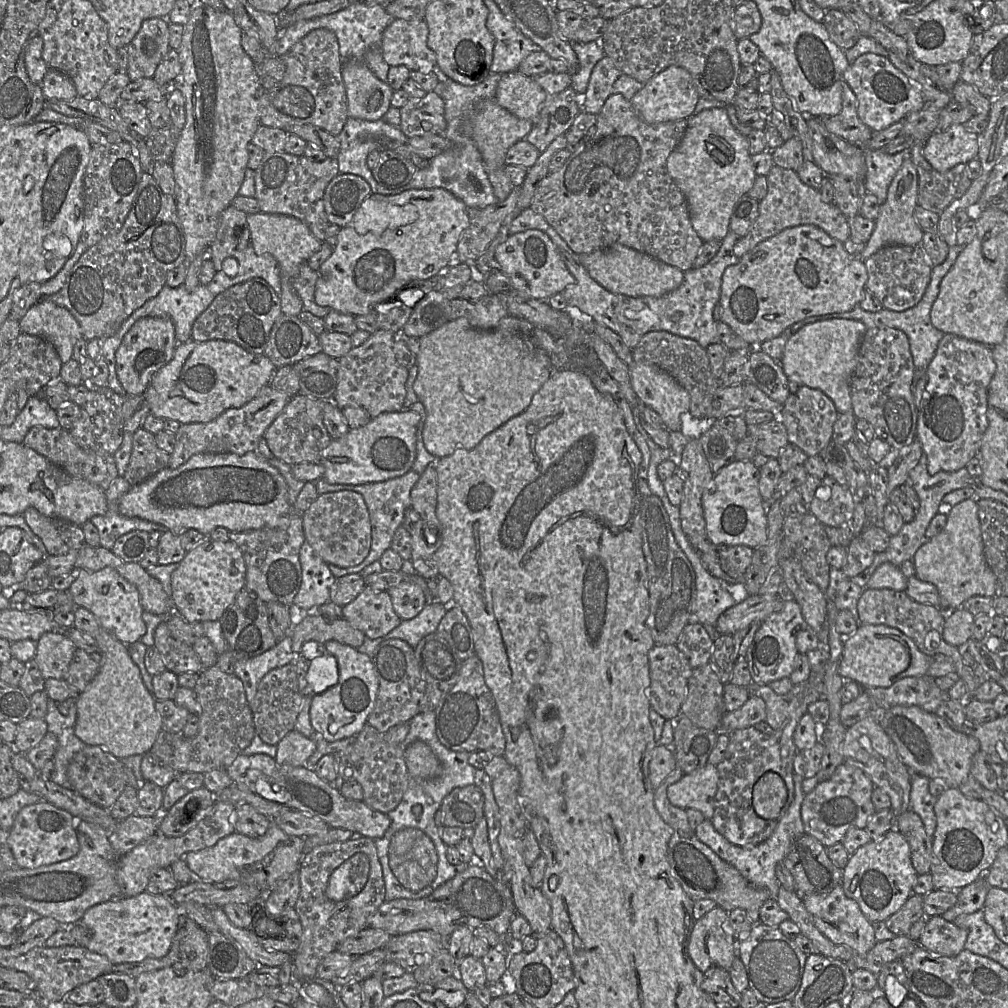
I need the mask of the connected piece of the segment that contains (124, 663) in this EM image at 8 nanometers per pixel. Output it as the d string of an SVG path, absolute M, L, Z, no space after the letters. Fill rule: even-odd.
M76 607L73 613L73 626L97 641L102 656L97 675L76 697L75 735L86 745L98 746L119 759L150 752L162 731L162 720L155 708L156 699L146 688L128 646L104 629L88 609Z

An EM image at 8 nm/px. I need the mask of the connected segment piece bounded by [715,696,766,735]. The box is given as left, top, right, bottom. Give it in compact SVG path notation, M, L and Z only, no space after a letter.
M750 696L745 704L738 710L726 712L721 720L717 734L727 734L733 730L754 727L756 724L765 721L765 702L756 696Z

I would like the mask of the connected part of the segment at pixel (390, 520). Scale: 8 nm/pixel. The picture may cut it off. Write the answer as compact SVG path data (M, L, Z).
M410 470L406 474L382 482L366 483L361 485L329 484L323 478L316 482L319 495L341 490L351 490L361 494L365 500L371 523L372 543L367 557L358 565L348 568L340 568L333 564L328 567L335 578L348 574L360 573L363 577L383 571L379 559L390 548L396 529L403 524L405 511L411 507L411 490L418 482L421 474Z

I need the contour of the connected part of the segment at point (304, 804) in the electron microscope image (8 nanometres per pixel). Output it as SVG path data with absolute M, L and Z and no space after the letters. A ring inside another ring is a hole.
M241 753L225 770L240 788L292 810L318 817L332 828L349 830L374 840L383 837L391 823L387 814L371 809L364 801L344 798L335 785L319 778L313 768L307 766L280 765L266 754Z

